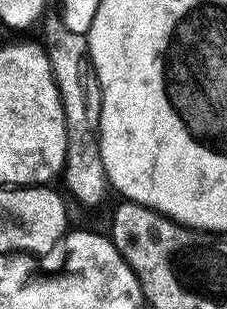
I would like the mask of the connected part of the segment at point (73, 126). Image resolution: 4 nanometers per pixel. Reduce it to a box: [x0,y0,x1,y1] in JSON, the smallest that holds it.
[43,16,111,206]

